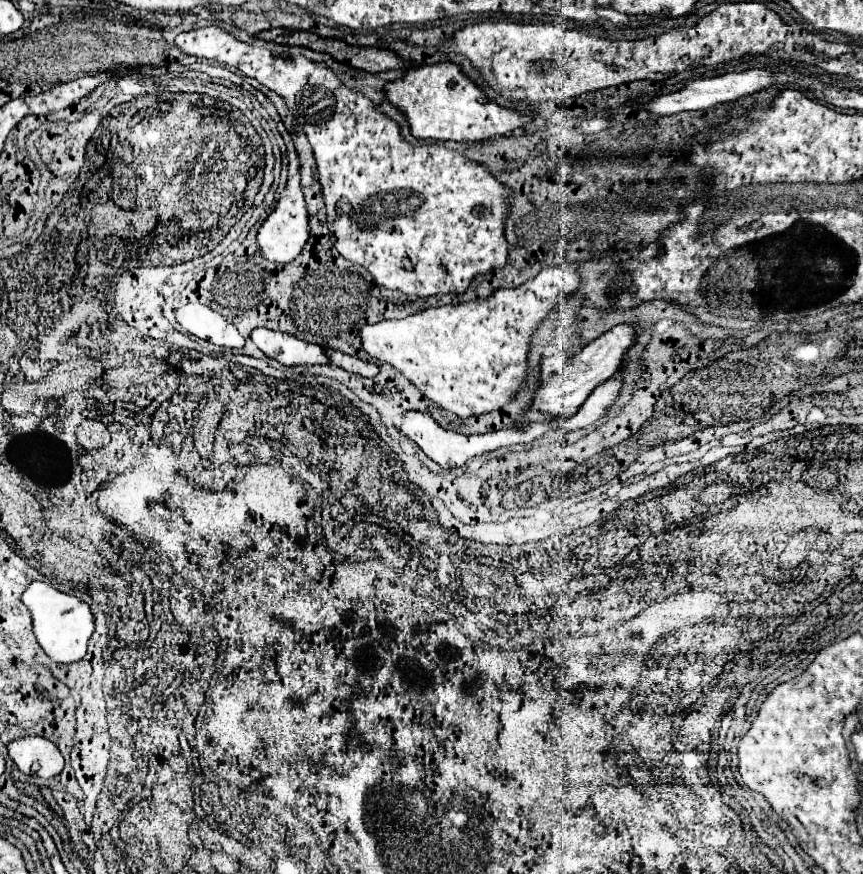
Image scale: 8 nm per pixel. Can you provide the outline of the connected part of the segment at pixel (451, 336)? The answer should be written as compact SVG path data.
M577 265L545 267L535 279L515 289L497 289L487 299L475 303L469 301L459 305L429 307L405 319L397 321L391 319L373 325L363 325L359 331L361 347L369 357L395 367L427 399L431 399L441 409L457 417L481 415L485 411L501 409L517 393L527 371L527 351L529 351L531 333L537 331L541 319L545 319L551 313L551 309L565 305L559 301L559 293L575 293L577 289L579 289Z

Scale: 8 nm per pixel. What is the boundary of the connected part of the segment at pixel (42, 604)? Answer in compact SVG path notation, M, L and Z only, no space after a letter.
M31 581L29 587L23 591L21 601L31 613L33 619L33 633L41 645L41 649L57 663L75 663L83 659L87 651L89 637L93 633L93 613L89 605L79 601L73 595L61 593L55 587L41 583L41 581Z

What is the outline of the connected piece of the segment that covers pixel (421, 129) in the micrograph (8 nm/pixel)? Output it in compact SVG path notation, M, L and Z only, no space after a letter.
M453 63L419 65L403 73L403 77L385 83L385 99L397 107L407 123L409 131L417 139L441 139L441 141L483 141L497 135L507 135L519 131L531 121L529 115L501 109L499 105L485 99L477 85L463 75L463 71Z

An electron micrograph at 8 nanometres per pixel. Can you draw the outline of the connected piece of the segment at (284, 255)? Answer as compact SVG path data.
M253 91L255 98L266 109L268 114L273 117L273 121L277 123L277 128L285 145L287 145L287 159L289 159L289 171L287 171L287 185L275 205L275 209L269 213L269 217L263 221L263 225L259 227L257 231L257 245L259 245L259 253L263 259L271 261L271 263L289 263L293 261L295 257L299 257L303 245L307 243L307 237L309 237L309 223L307 223L307 213L305 213L305 199L301 195L301 187L299 187L299 159L297 159L297 151L293 147L293 141L291 141L291 135L287 133L287 129L279 119L279 114L274 107L274 104L260 91Z

